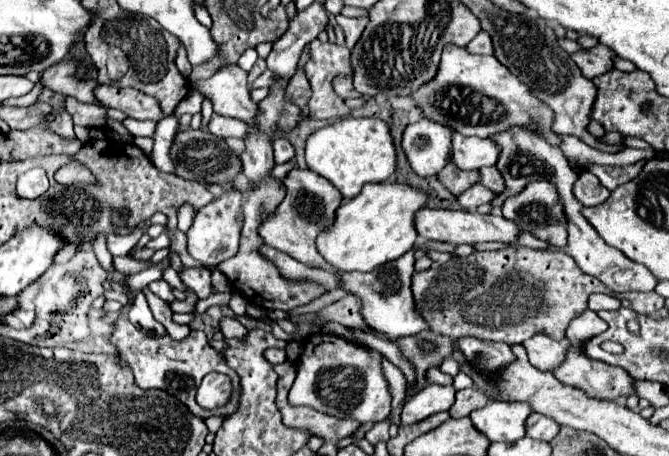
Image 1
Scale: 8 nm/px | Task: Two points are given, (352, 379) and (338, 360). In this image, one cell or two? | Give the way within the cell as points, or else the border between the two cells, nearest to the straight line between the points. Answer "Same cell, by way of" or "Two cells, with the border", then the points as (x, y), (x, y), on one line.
Same cell, by way of (362, 365)

